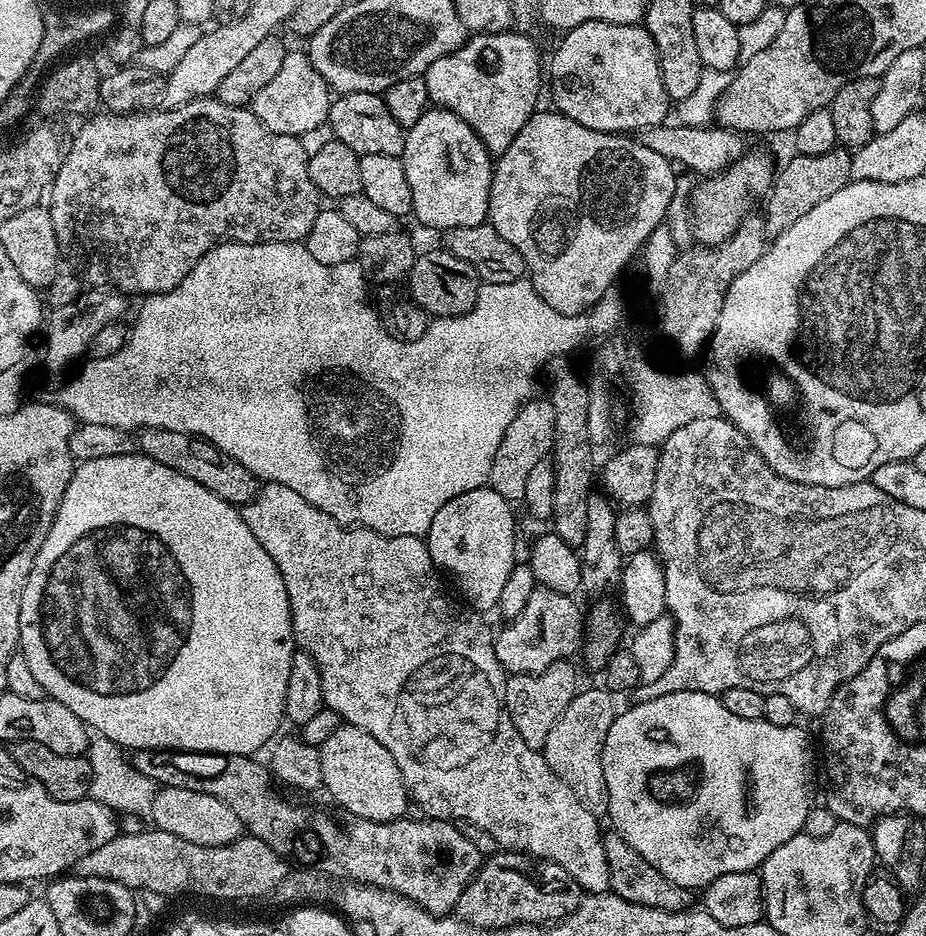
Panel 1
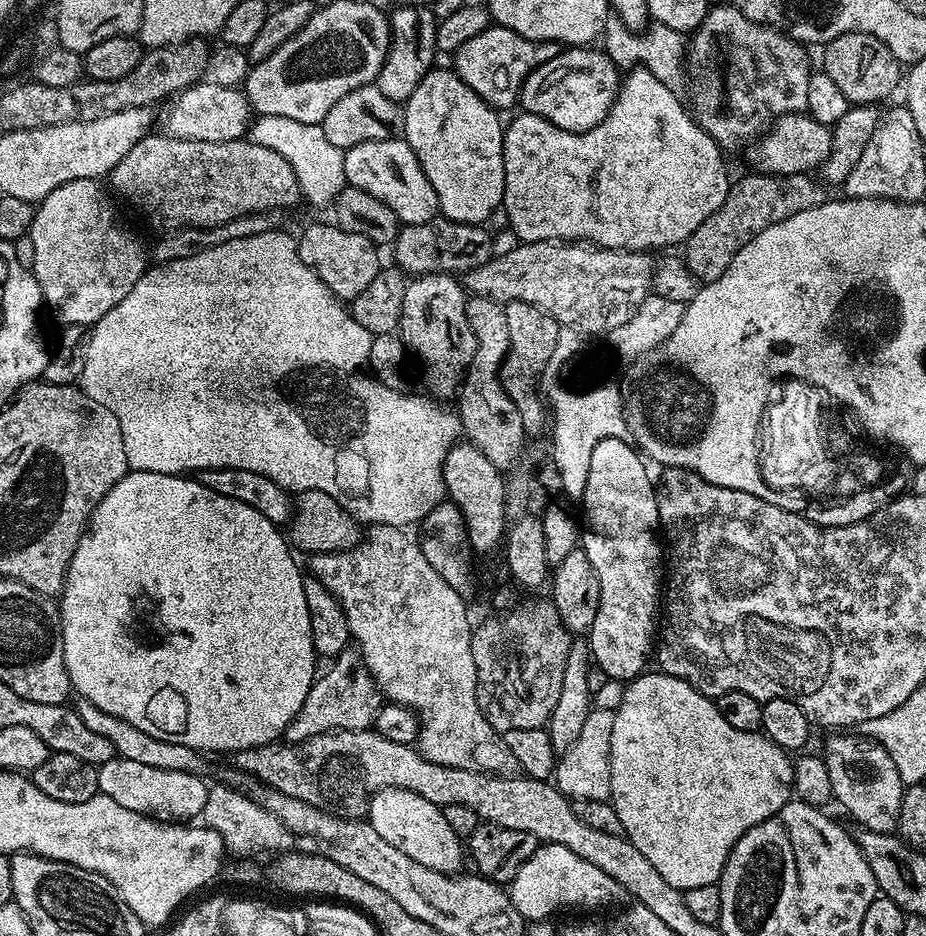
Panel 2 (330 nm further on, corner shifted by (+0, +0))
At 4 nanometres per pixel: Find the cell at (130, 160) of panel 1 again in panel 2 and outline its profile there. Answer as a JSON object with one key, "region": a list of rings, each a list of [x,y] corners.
{"region":[[[167,134],[142,137],[131,150],[114,166],[110,181],[153,224],[163,230],[177,228],[217,228],[239,216],[276,214],[279,208],[288,208],[301,199],[300,187],[294,170],[282,154],[266,146],[253,144],[241,138],[230,142],[202,142],[179,140]]]}

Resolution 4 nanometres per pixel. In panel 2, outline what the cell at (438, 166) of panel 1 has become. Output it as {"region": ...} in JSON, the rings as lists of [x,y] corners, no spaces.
{"region":[[[433,66],[426,74],[426,78],[422,78],[422,82],[418,82],[418,90],[414,90],[414,94],[410,94],[410,98],[403,101],[404,110],[404,130],[403,139],[408,141],[410,150],[414,150],[414,154],[418,158],[418,162],[422,166],[422,170],[426,174],[426,178],[430,178],[430,186],[434,186],[434,194],[438,194],[438,206],[440,207],[439,215],[446,220],[454,222],[462,222],[463,224],[479,224],[483,225],[484,220],[491,218],[495,212],[504,203],[504,129],[505,125],[500,124],[497,109],[488,104],[478,94],[474,94],[474,90],[470,90],[470,86],[466,86],[466,82],[462,82],[462,78],[451,67],[440,68],[441,66]]]}

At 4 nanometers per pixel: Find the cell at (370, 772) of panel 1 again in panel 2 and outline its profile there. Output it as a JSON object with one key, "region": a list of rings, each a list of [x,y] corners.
{"region":[[[383,788],[372,795],[368,803],[368,823],[378,830],[378,835],[386,838],[390,846],[402,850],[414,862],[422,862],[424,866],[430,866],[439,872],[456,874],[466,864],[466,848],[461,837],[450,830],[444,817],[441,805],[430,802],[422,794],[414,794],[410,790],[401,788]]]}

